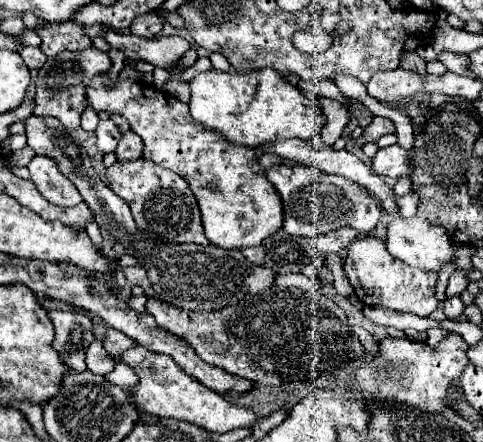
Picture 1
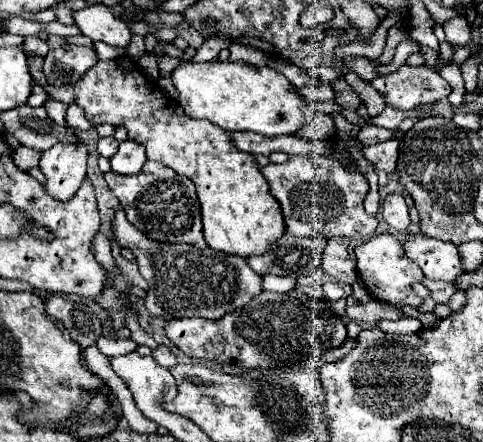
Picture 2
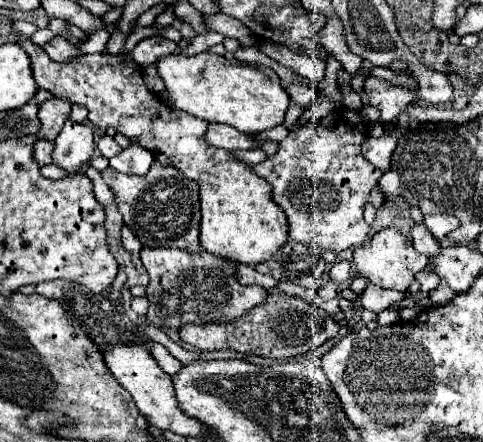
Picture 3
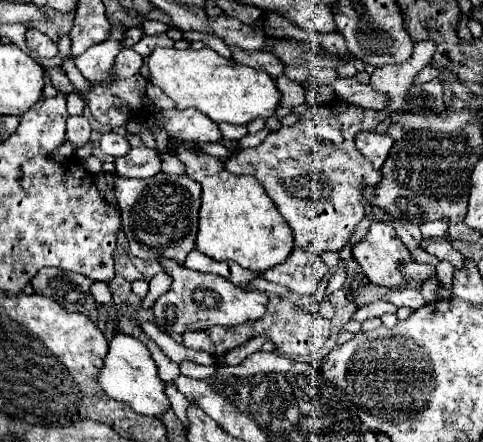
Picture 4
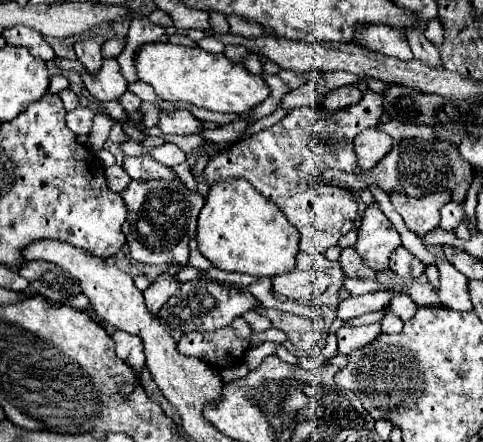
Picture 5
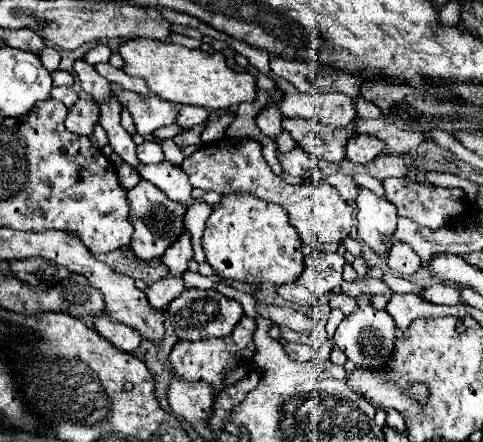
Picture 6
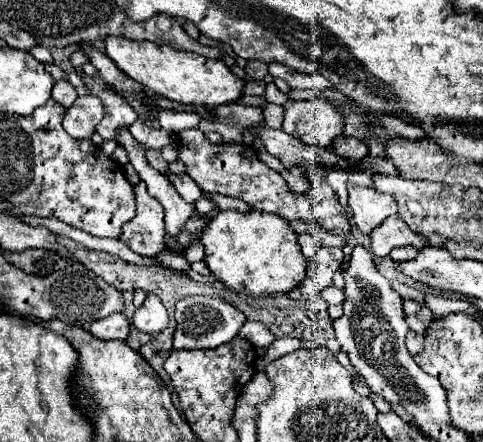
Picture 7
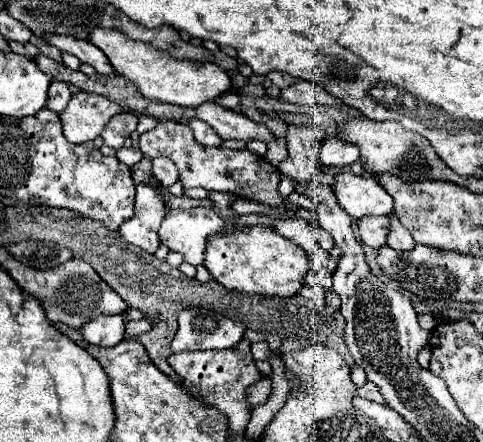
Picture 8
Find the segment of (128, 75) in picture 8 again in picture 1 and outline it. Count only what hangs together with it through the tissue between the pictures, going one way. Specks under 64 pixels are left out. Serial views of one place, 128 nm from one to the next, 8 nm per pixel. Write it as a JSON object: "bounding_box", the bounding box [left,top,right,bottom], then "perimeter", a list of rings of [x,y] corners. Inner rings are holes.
{"bounding_box":[190,68,326,148],"perimeter":[[[260,68],[260,72],[200,72],[190,80],[190,116],[220,132],[230,142],[258,148],[264,142],[276,142],[284,138],[312,140],[318,136],[326,118],[318,102],[306,96],[300,88],[292,86],[284,76],[272,68]]]}

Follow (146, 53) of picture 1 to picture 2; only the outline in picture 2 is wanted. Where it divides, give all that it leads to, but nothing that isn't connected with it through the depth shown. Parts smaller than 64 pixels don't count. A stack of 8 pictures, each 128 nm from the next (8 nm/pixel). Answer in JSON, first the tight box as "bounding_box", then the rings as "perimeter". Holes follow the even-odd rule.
{"bounding_box":[72,4,130,46],"perimeter":[[[94,4],[84,10],[72,12],[80,32],[88,36],[90,40],[102,40],[112,46],[128,46],[130,42],[130,30],[126,22],[116,18],[112,10],[104,4]]]}

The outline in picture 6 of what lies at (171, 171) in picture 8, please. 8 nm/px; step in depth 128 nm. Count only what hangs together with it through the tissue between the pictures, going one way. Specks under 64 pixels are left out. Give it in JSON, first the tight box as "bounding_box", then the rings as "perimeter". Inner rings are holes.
{"bounding_box":[136,140,164,164],"perimeter":[[[146,140],[144,144],[140,144],[136,148],[138,152],[138,158],[142,164],[158,164],[164,160],[164,154],[162,154],[162,148],[158,142],[152,142],[152,140]]]}

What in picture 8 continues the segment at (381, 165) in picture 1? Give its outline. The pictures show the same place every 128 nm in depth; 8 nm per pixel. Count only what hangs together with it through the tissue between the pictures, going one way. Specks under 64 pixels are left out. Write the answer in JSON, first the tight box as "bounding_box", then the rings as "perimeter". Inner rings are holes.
{"bounding_box":[320,138,360,166],"perimeter":[[[326,138],[320,142],[320,160],[324,166],[348,166],[358,162],[360,150],[340,138]]]}

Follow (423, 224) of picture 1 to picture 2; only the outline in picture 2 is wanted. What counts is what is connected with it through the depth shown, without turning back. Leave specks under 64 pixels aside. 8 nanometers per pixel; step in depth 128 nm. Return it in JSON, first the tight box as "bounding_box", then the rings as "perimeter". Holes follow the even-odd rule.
{"bounding_box":[404,234,462,284],"perimeter":[[[408,234],[404,238],[406,256],[412,258],[426,278],[454,284],[462,274],[462,258],[456,244],[448,244],[430,236]]]}

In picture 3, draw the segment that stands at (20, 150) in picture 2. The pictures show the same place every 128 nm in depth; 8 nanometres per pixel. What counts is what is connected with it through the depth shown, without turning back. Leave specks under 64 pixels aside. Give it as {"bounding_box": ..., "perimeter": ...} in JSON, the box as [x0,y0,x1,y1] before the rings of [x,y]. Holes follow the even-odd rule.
{"bounding_box":[34,140,54,166],"perimeter":[[[38,140],[36,142],[36,146],[34,146],[34,158],[38,160],[40,166],[52,164],[52,148],[54,148],[54,142],[48,142],[48,140]]]}

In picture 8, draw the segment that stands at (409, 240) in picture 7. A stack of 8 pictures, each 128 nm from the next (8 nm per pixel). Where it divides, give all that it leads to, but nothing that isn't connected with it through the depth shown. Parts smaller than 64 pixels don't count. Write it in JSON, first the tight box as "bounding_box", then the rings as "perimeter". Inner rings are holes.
{"bounding_box":[358,216,388,248],"perimeter":[[[368,216],[364,220],[358,220],[358,234],[364,244],[370,248],[382,248],[386,244],[388,234],[388,216]]]}

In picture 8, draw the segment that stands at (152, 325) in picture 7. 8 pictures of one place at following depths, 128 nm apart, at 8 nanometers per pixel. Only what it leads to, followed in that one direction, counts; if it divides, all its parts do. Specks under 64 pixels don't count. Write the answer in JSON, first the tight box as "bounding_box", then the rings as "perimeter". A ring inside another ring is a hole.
{"bounding_box":[126,320,150,338],"perimeter":[[[130,320],[126,322],[126,338],[136,338],[138,334],[142,332],[148,332],[150,330],[150,322],[148,320]]]}

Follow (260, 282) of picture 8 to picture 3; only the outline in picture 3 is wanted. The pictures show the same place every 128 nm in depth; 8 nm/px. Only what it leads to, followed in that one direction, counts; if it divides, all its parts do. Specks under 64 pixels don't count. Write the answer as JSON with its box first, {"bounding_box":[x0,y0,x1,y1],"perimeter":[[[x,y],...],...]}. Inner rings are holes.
{"bounding_box":[18,38,288,266],"perimeter":[[[22,38],[18,42],[32,60],[36,84],[56,98],[66,98],[72,104],[88,108],[88,120],[100,128],[116,128],[152,152],[162,152],[182,174],[192,178],[200,188],[200,242],[214,256],[256,266],[270,260],[274,252],[288,242],[288,224],[284,212],[270,196],[270,184],[256,176],[248,164],[232,158],[230,152],[206,144],[206,120],[180,110],[170,110],[160,96],[150,92],[142,78],[142,68],[130,54],[80,54],[70,64],[52,62],[40,46]]]}

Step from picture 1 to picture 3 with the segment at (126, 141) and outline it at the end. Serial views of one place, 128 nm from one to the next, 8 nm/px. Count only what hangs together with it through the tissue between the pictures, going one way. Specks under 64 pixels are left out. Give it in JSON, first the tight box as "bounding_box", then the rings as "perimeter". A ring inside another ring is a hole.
{"bounding_box":[110,144,154,176],"perimeter":[[[132,144],[130,148],[122,150],[118,156],[110,158],[110,166],[118,172],[124,174],[134,174],[134,176],[144,176],[154,162],[154,156],[150,150],[142,148],[140,144]]]}

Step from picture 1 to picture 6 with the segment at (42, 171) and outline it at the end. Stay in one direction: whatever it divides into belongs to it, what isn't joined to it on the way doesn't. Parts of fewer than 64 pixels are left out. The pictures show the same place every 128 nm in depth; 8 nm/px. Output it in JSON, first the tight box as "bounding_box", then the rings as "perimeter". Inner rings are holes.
{"bounding_box":[66,100,100,136],"perimeter":[[[78,100],[66,118],[66,128],[74,134],[90,136],[94,132],[94,126],[100,118],[100,108],[94,100]]]}

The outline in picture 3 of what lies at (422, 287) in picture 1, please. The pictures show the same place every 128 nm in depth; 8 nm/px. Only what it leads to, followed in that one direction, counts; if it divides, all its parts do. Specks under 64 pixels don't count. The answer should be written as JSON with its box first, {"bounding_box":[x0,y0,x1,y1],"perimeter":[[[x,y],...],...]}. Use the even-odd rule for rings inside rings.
{"bounding_box":[354,228,428,292],"perimeter":[[[382,228],[372,236],[372,240],[354,250],[354,264],[362,276],[380,288],[392,288],[398,292],[408,292],[408,286],[414,280],[414,274],[428,266],[428,256],[418,254],[412,242],[396,228]]]}

